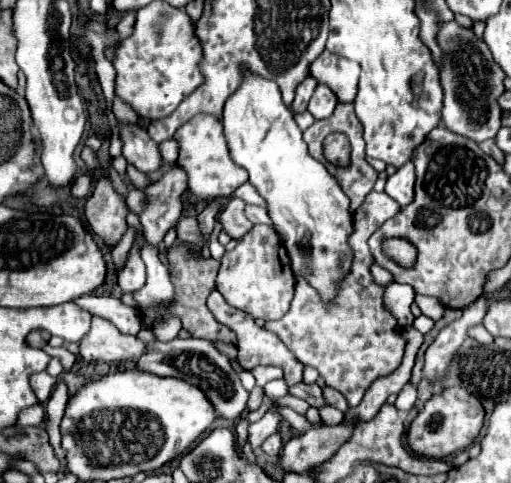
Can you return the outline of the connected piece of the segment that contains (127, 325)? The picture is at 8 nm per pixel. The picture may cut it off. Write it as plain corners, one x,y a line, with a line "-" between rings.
88,294
88,296
78,298
76,304
82,306
90,314
98,314
98,316
114,322
114,326
118,330
122,330
124,334
138,334
138,330
142,328
140,314
134,308
122,304
120,300
116,300
112,296

